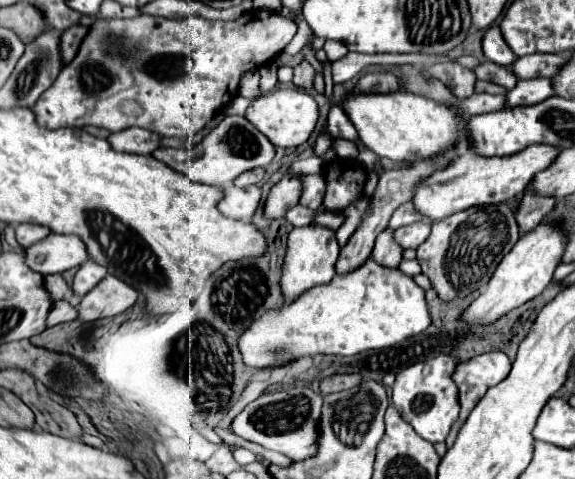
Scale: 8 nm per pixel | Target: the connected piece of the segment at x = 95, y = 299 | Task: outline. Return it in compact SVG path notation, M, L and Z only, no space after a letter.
M107 275L103 281L99 281L91 293L87 293L77 309L79 321L95 321L103 317L113 317L129 309L137 299L137 291L123 283L121 279Z

